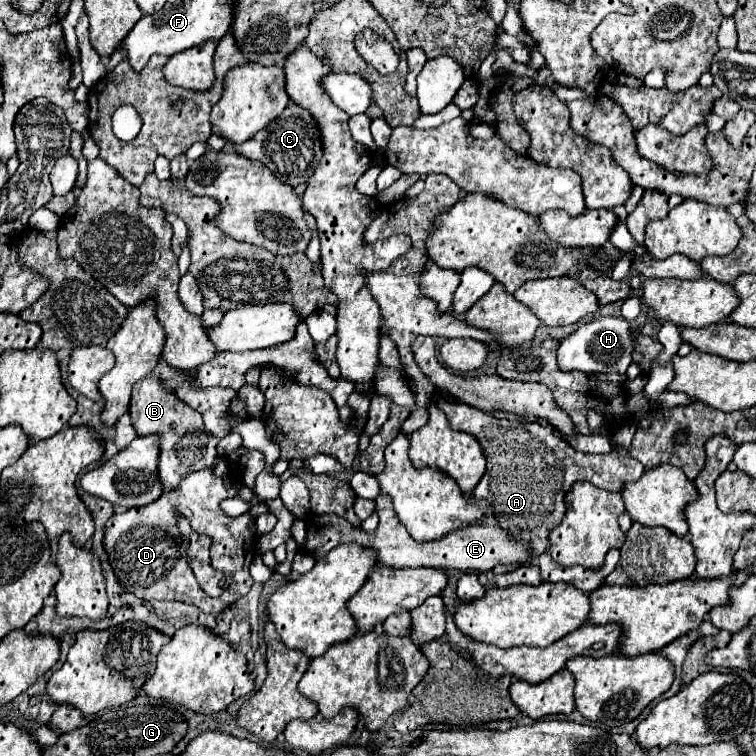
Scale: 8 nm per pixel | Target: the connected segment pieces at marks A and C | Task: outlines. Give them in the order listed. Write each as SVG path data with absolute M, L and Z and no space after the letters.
M433 402L447 414L453 430L467 432L481 444L487 470L471 496L477 500L487 500L493 506L497 524L507 528L511 536L519 536L523 544L531 544L531 552L535 552L531 558L537 558L547 550L551 530L559 526L565 516L565 494L575 482L589 480L603 490L619 492L627 482L639 480L645 472L639 460L627 456L637 430L631 424L619 424L619 432L615 432L615 444L619 444L619 450L625 452L623 456L619 452L611 452L605 456L585 456L579 462L579 456L583 454L571 448L571 444L567 444L549 424L495 418L489 412L461 402Z
M289 104L283 110L283 114L277 120L273 120L267 128L259 130L253 138L233 148L245 158L259 160L261 164L265 164L281 182L289 186L305 184L311 178L311 172L315 172L315 168L319 166L319 160L323 156L319 126L315 124L315 118L311 116L311 112L307 108L299 108L299 104Z

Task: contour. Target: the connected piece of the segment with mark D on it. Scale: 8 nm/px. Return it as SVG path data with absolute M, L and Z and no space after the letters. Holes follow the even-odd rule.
M239 464L229 466L229 478L233 482L233 488L225 488L223 482L211 474L211 468L193 472L181 480L181 486L177 490L163 492L159 500L143 508L129 508L127 512L115 512L107 520L103 548L109 556L109 564L123 590L129 590L131 594L143 600L179 600L185 604L193 604L203 612L213 612L213 614L223 612L227 606L235 604L235 600L243 598L251 590L253 580L249 576L249 564L255 556L255 544L257 544L257 538L247 530L251 516L241 514L239 518L231 518L219 506L223 498L233 498L237 494L235 480L241 478ZM175 512L181 512L189 520L195 532L211 537L212 566L233 576L233 582L224 589L221 596L211 598L199 588L187 564L187 548L185 548L187 542L179 538Z

